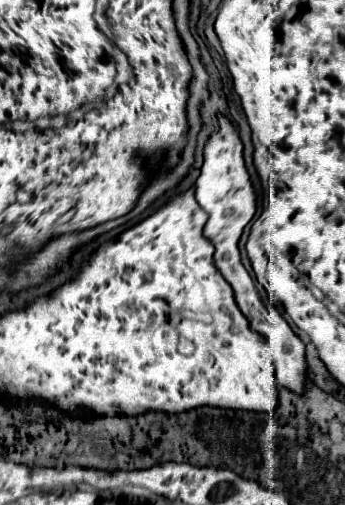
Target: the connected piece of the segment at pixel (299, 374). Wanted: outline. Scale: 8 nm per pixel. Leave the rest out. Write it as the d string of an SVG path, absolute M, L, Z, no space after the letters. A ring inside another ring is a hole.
M218 117L218 133L210 137L204 149L204 165L202 173L196 181L196 201L198 205L208 213L208 221L204 225L204 237L214 245L214 267L222 273L222 277L232 285L234 289L234 299L244 313L244 317L250 323L250 329L264 335L270 343L270 353L272 353L272 363L276 367L276 379L278 385L288 387L296 393L302 393L304 381L306 381L306 361L304 361L304 343L300 337L290 329L290 325L282 319L280 313L268 309L248 271L244 269L240 261L240 251L238 251L238 239L248 225L248 221L256 213L256 199L254 199L254 189L250 183L250 175L244 167L244 157L242 157L242 141L238 137L236 127L226 119Z

